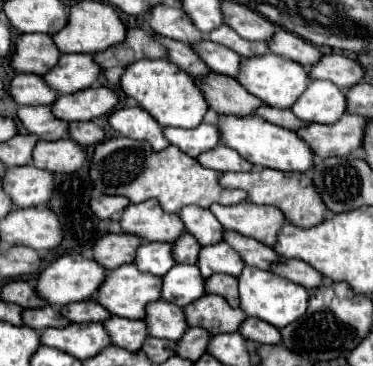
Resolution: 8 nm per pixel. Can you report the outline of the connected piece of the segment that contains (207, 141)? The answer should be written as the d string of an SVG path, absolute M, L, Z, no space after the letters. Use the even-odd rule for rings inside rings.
M199 124L197 128L185 130L185 128L165 128L165 138L179 146L185 154L191 158L197 158L201 152L213 150L215 146L221 146L221 134L219 128L213 124Z

